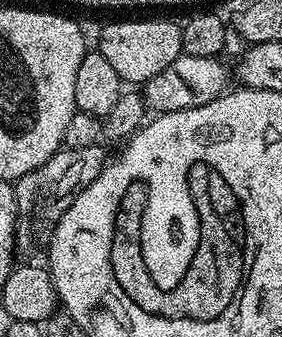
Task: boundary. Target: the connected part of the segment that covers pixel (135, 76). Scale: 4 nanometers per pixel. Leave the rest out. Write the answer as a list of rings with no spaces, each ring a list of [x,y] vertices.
[[[116,20],[100,32],[98,50],[114,70],[118,70],[121,81],[132,86],[143,86],[154,74],[166,70],[174,58],[182,55],[179,23],[172,20]]]

